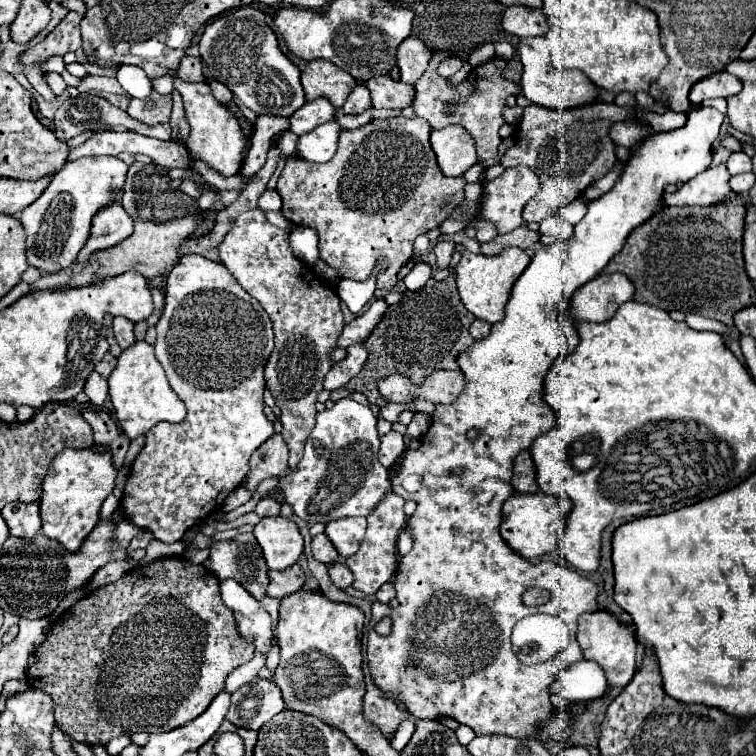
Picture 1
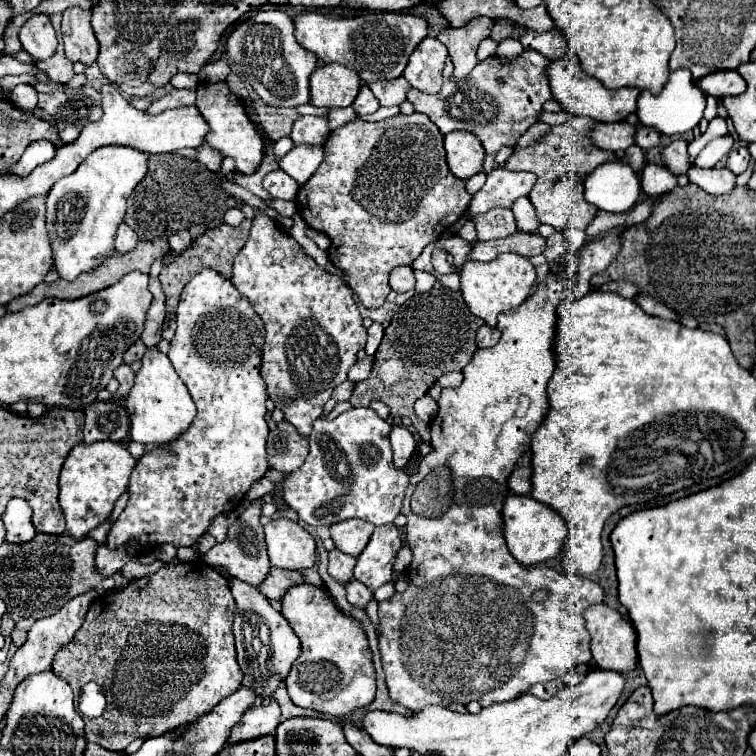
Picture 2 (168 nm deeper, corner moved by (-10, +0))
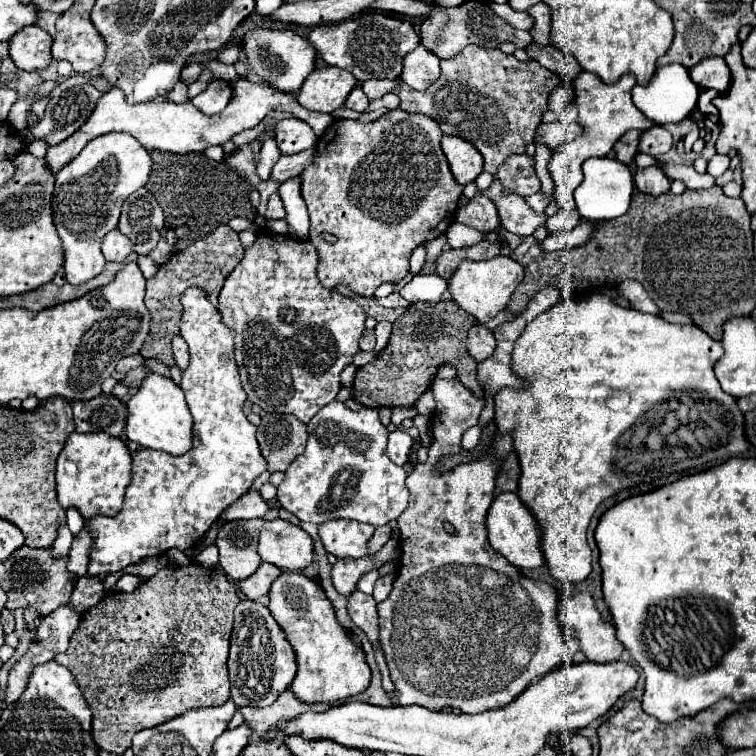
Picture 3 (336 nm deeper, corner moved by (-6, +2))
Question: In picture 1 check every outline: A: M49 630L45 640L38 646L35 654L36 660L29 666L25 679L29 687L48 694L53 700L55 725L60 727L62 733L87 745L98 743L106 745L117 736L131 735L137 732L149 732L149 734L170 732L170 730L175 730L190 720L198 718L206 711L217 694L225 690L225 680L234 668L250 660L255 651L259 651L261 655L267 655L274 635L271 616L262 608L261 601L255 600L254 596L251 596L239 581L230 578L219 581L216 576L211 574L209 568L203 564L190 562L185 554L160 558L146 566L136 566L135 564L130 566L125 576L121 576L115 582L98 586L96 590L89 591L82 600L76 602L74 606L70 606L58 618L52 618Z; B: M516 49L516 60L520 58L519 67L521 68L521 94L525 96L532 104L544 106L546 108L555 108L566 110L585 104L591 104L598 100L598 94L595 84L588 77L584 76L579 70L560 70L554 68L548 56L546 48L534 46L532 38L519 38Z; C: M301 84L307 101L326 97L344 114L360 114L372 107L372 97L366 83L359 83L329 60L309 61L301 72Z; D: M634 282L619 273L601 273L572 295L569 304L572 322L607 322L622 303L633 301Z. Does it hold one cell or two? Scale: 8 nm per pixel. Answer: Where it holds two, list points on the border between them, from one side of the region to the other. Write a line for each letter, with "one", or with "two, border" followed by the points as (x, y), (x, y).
A: two, border (220, 581), (219, 594), (222, 602), (233, 614), (237, 631), (254, 644), (255, 650)
B: one
C: two, border (359, 83), (349, 92), (340, 106), (341, 108)
D: one

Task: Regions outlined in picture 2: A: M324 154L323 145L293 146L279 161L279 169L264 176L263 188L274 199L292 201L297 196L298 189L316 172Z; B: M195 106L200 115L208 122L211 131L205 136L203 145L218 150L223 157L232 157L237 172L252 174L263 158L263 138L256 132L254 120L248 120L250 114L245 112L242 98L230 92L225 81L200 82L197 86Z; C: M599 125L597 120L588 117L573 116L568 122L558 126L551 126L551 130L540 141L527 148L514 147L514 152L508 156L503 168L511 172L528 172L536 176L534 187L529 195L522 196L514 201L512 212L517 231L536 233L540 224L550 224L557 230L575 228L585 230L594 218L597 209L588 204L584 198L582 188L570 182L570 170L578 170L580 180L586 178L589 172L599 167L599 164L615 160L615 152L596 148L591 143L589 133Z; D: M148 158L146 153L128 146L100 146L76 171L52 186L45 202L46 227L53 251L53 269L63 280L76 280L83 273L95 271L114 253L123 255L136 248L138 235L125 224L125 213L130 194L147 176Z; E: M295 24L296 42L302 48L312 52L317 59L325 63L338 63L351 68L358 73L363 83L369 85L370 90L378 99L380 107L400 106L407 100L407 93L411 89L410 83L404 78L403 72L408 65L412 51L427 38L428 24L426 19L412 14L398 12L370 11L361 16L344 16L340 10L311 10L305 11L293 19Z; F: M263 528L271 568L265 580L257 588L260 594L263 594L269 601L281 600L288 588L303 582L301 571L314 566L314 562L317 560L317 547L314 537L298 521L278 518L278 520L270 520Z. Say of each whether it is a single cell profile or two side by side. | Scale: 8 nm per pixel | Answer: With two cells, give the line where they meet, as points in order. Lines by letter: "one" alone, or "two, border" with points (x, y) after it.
A: two, border (279, 169), (283, 169), (295, 181), (297, 189)
B: one
C: two, border (527, 196), (535, 209), (540, 223)
D: two, border (124, 223), (116, 230), (114, 238), (115, 252)
E: two, border (402, 75), (393, 79), (371, 81), (368, 84)
F: two, border (271, 567), (298, 569), (300, 571)

